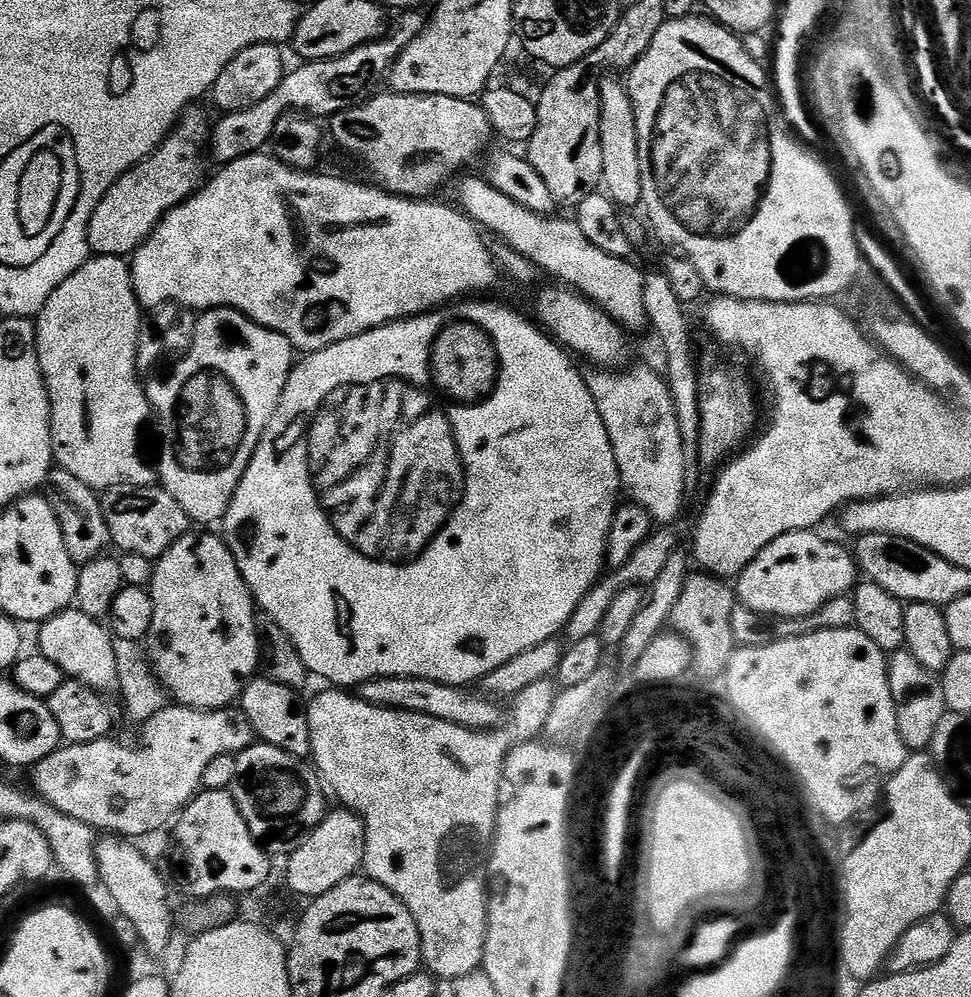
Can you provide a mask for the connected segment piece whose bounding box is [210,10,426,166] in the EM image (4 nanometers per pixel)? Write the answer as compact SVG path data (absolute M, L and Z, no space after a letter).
M408 10L405 11L403 14L397 15L400 16L396 20L396 25L389 27L385 35L381 36L379 40L373 40L370 44L363 44L362 46L358 46L354 50L350 50L348 54L342 54L338 58L326 58L325 60L309 60L307 62L300 62L297 63L297 68L293 70L285 71L284 77L282 78L282 82L278 82L278 86L274 89L269 96L266 98L262 98L262 102L258 102L254 106L250 106L246 110L238 110L237 112L226 112L223 113L219 118L220 121L215 121L214 127L211 129L210 132L210 156L217 160L217 165L223 166L229 164L230 162L234 162L238 158L242 158L243 156L251 156L253 154L259 153L261 151L260 148L269 143L272 139L272 135L274 134L274 126L278 126L278 118L282 118L288 112L303 112L313 118L321 118L320 116L324 116L324 118L331 118L334 114L338 114L342 110L346 110L347 108L355 108L357 104L369 99L385 83L386 77L388 75L388 71L394 66L394 62L397 58L400 57L402 54L402 50L406 50L406 46L410 46L410 42L414 42L414 38L418 38L418 34L422 29L424 29L424 25L426 23L425 17L422 15L419 16L421 13L416 10Z

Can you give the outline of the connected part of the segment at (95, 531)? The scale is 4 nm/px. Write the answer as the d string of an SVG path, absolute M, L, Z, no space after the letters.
M56 466L48 476L42 495L50 502L50 510L54 510L58 526L62 526L62 538L66 538L66 550L70 550L70 558L74 563L78 566L89 564L92 560L99 560L109 551L108 527L102 514L97 489L86 486L86 482L74 478L74 474Z

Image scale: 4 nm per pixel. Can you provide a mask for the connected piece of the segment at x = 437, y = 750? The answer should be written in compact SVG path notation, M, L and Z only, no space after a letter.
M551 679L539 680L534 682L532 687L526 689L522 694L513 696L510 701L510 707L512 707L513 716L509 718L508 725L507 720L503 726L497 726L491 730L477 730L475 728L463 728L457 724L451 724L450 722L442 722L438 718L430 718L426 714L414 714L413 712L404 712L402 710L394 710L393 708L383 708L382 706L374 706L368 704L365 700L361 700L359 695L350 693L348 690L328 690L332 692L320 692L312 700L312 705L307 705L306 711L308 713L308 725L310 726L310 742L312 743L312 755L311 759L316 760L314 763L315 771L318 773L321 781L341 800L343 807L347 811L356 813L359 816L360 821L364 823L364 833L366 834L366 846L364 847L364 862L362 865L363 871L366 873L368 879L378 882L382 886L386 886L386 890L390 890L395 896L402 901L406 906L406 910L410 910L410 914L414 914L414 922L418 922L418 930L420 931L420 954L422 957L422 964L425 969L433 977L440 980L449 980L450 978L462 978L462 974L470 974L477 971L483 965L484 962L484 943L486 942L486 930L488 929L488 893L486 891L486 865L490 855L490 849L492 847L492 841L496 839L496 815L500 812L502 807L502 795L500 796L500 784L502 785L502 777L504 774L504 759L508 757L508 752L514 744L521 743L525 740L535 740L541 733L548 727L548 719L550 718L550 710L554 710L554 702L556 701L556 693L558 691L557 685L553 683Z

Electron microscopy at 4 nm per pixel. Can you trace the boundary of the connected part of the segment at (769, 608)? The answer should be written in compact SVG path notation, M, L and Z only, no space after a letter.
M816 530L787 532L770 542L735 581L739 603L762 616L793 620L814 614L830 598L851 593L858 580L853 553L832 540L823 540L818 533Z

